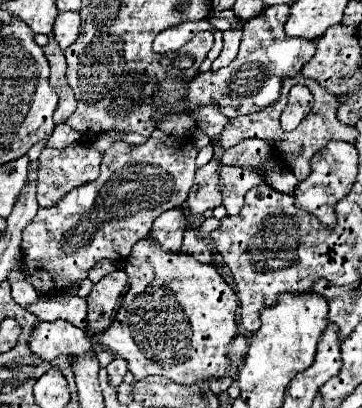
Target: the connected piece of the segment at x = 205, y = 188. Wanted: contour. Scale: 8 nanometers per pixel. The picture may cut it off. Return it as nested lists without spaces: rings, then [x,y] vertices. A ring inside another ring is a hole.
[[[217,145],[215,157],[207,165],[197,169],[195,183],[193,183],[191,193],[187,197],[187,207],[191,213],[203,213],[207,209],[221,205],[221,193],[217,191],[217,183],[219,183],[217,173],[219,173],[219,167],[223,167],[219,163],[221,153],[225,153],[225,149],[221,149],[221,145]]]

